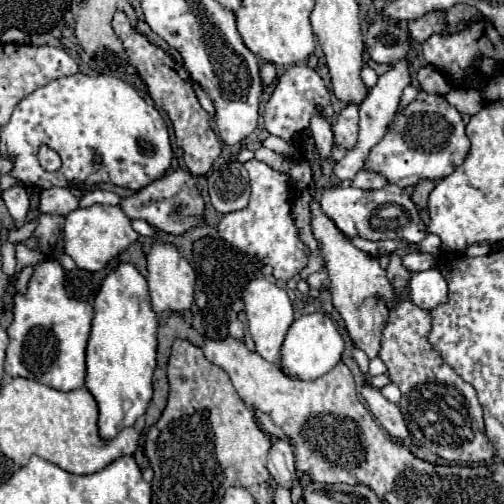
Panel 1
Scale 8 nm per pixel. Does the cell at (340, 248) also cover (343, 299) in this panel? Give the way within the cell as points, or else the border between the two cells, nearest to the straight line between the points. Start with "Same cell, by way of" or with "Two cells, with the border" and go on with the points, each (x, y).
Same cell, by way of (341, 268)

